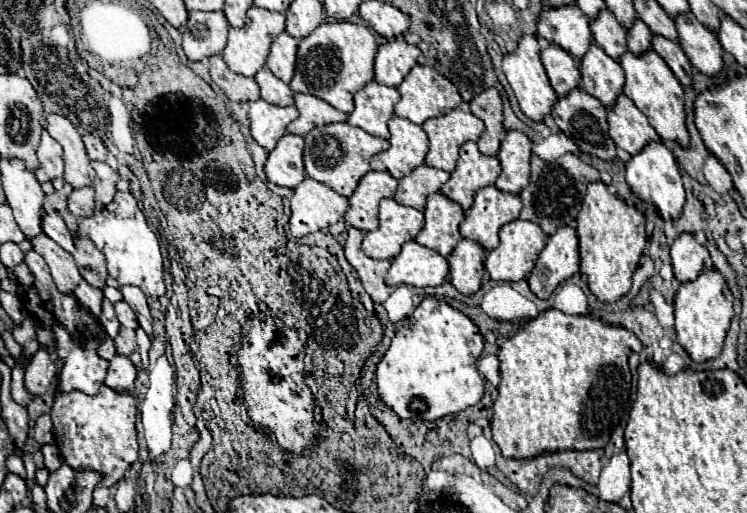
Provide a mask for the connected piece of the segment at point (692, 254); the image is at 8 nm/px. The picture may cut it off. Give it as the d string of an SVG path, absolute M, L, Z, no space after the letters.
M682 232L672 248L670 248L670 254L672 254L672 266L674 266L674 276L680 280L680 282L690 282L690 280L696 280L704 268L704 260L708 258L708 250L704 244L700 244L696 240L694 234L688 234L688 232Z

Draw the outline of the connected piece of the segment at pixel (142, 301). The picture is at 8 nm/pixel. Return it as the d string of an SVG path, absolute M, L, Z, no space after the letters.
M120 286L120 292L124 296L124 300L132 306L132 310L136 312L136 318L140 322L140 326L148 332L148 336L152 338L152 316L150 316L150 310L148 310L148 302L146 302L146 296L144 292L138 288L138 286Z

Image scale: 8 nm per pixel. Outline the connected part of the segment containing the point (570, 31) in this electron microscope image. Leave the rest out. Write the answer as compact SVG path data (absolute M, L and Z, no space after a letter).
M576 4L540 10L538 36L558 44L576 58L582 58L592 42L588 16Z

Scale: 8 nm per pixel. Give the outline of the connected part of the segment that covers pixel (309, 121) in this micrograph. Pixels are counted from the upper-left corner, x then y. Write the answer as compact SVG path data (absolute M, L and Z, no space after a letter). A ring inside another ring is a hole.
M294 94L294 104L300 110L298 120L290 122L288 132L290 134L308 134L312 128L320 128L332 122L344 122L348 118L348 114L336 110L334 106L330 106L328 102L324 102L322 98L316 98L312 94Z

